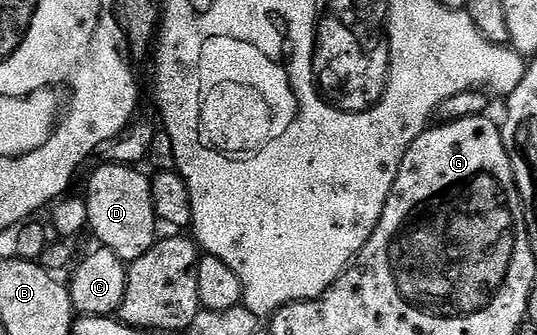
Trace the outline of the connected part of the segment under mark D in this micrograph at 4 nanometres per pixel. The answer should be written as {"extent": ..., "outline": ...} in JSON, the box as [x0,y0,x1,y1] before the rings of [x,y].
{"extent":[87,164,158,264],"outline":[[[103,164],[88,178],[87,229],[97,238],[103,249],[117,254],[125,264],[130,264],[158,241],[158,219],[152,203],[149,175],[139,174],[139,169],[128,164]]]}

